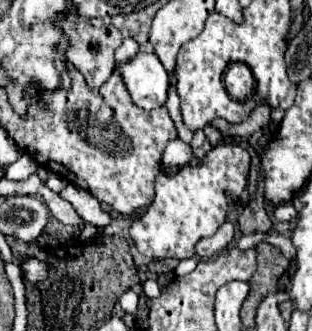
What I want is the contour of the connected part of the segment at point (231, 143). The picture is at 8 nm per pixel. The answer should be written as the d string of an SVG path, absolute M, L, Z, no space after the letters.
M221 138L217 146L213 146L207 154L205 160L199 166L183 166L171 174L159 174L155 180L155 200L149 206L149 210L133 222L131 226L131 238L137 246L137 250L147 256L147 258L191 258L195 256L195 244L205 236L213 236L217 228L225 222L225 212L227 212L227 172L241 172L241 180L247 182L249 176L249 152L241 148L233 138Z

